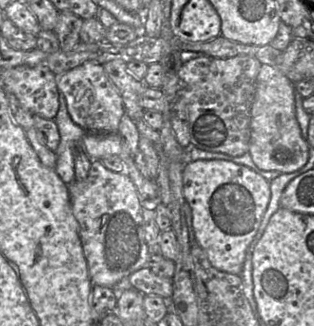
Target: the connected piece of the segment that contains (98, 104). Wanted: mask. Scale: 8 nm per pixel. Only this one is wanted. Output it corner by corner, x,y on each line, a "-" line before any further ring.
87,61
57,75
57,86
66,101
68,113
75,124
87,132
118,133
121,118
125,114
124,105
118,89
107,76
103,65

